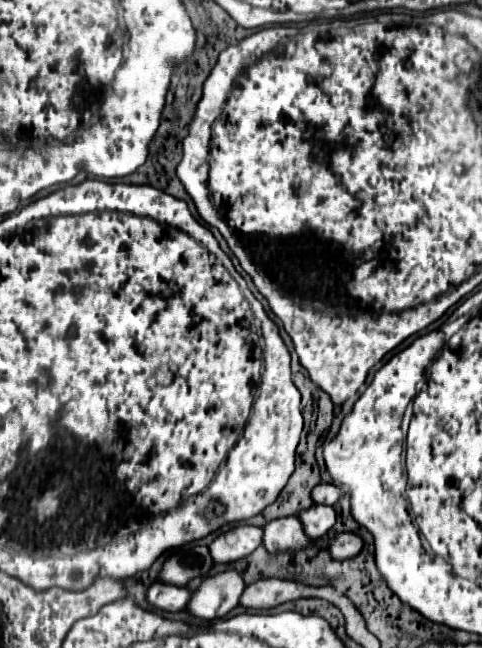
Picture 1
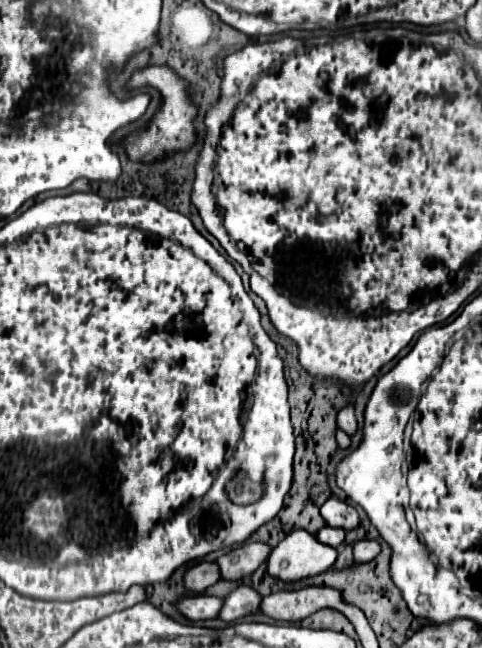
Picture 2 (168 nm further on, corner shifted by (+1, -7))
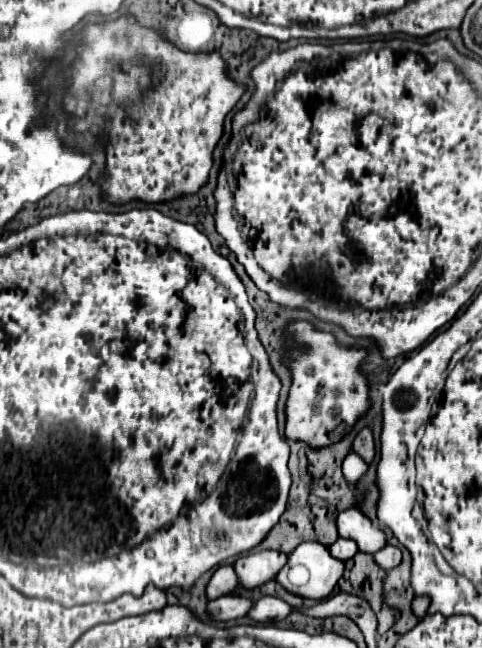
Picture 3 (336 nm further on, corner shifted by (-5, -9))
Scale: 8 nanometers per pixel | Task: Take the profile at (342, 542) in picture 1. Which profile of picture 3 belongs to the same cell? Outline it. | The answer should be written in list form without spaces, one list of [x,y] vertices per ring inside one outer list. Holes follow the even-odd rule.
[[[386,545],[384,549],[380,549],[380,553],[374,555],[374,561],[376,561],[382,569],[390,571],[390,569],[394,569],[394,567],[400,565],[400,561],[402,561],[402,553],[400,553],[398,547]]]

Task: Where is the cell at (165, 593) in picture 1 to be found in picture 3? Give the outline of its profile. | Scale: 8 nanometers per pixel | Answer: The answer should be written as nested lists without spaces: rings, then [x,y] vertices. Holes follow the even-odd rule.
[[[224,595],[216,601],[208,603],[208,611],[214,619],[218,621],[230,621],[230,619],[238,619],[238,617],[246,617],[248,611],[252,609],[254,601],[246,599],[246,597],[238,597],[238,595]]]

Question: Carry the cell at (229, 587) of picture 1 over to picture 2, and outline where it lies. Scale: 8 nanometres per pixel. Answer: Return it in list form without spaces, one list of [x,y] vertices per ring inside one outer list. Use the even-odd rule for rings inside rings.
[[[238,585],[234,591],[230,591],[222,603],[222,609],[218,613],[218,619],[230,623],[236,621],[240,617],[246,617],[250,613],[258,611],[258,603],[260,603],[260,595],[248,587],[248,585]]]

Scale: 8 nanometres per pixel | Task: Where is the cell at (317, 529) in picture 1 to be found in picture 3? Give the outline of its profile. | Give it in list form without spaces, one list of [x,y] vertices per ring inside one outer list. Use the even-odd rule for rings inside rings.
[[[340,537],[334,545],[328,547],[328,551],[330,551],[332,557],[336,557],[340,561],[348,561],[348,559],[352,559],[358,553],[358,545],[352,539],[342,539]]]

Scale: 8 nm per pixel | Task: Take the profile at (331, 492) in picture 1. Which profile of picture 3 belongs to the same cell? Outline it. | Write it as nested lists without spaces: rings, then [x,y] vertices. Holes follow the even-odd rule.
[[[356,507],[340,513],[338,517],[338,533],[344,539],[352,539],[358,543],[362,553],[374,555],[386,545],[386,535],[382,529],[374,527],[372,521]]]

